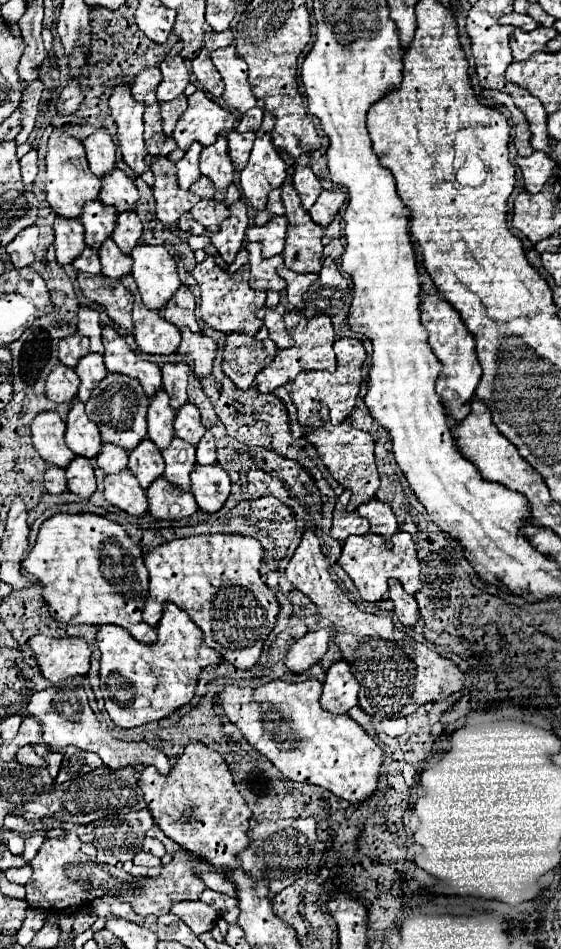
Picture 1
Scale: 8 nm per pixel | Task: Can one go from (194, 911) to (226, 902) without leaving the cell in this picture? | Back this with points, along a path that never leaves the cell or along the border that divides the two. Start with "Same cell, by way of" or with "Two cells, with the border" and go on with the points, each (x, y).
Two cells, with the border (200, 899), (202, 902), (209, 904), (212, 908), (214, 908), (214, 910), (216, 910), (217, 913), (220, 914)

